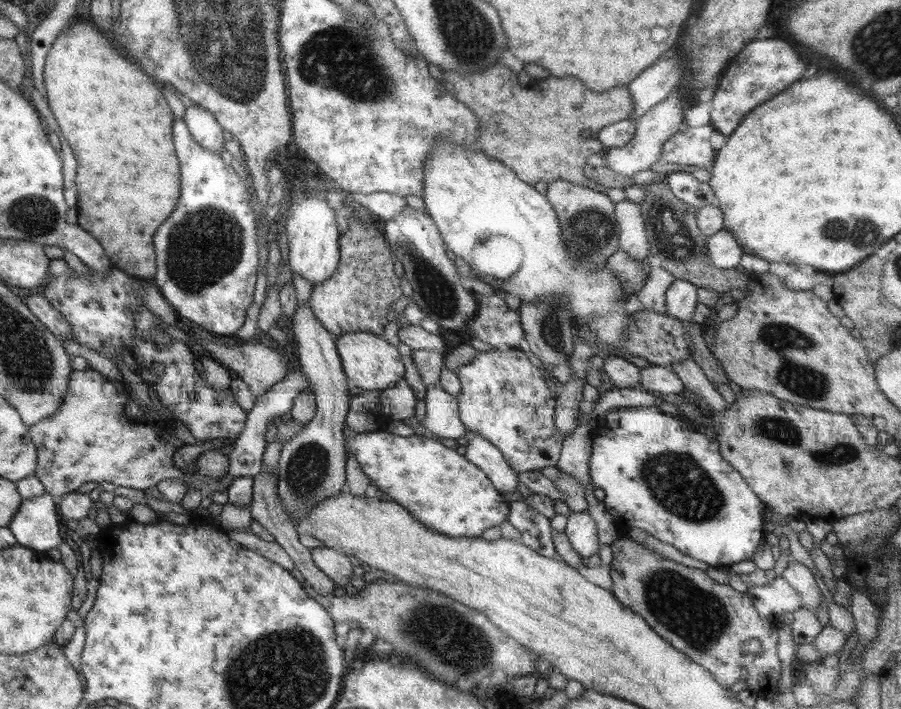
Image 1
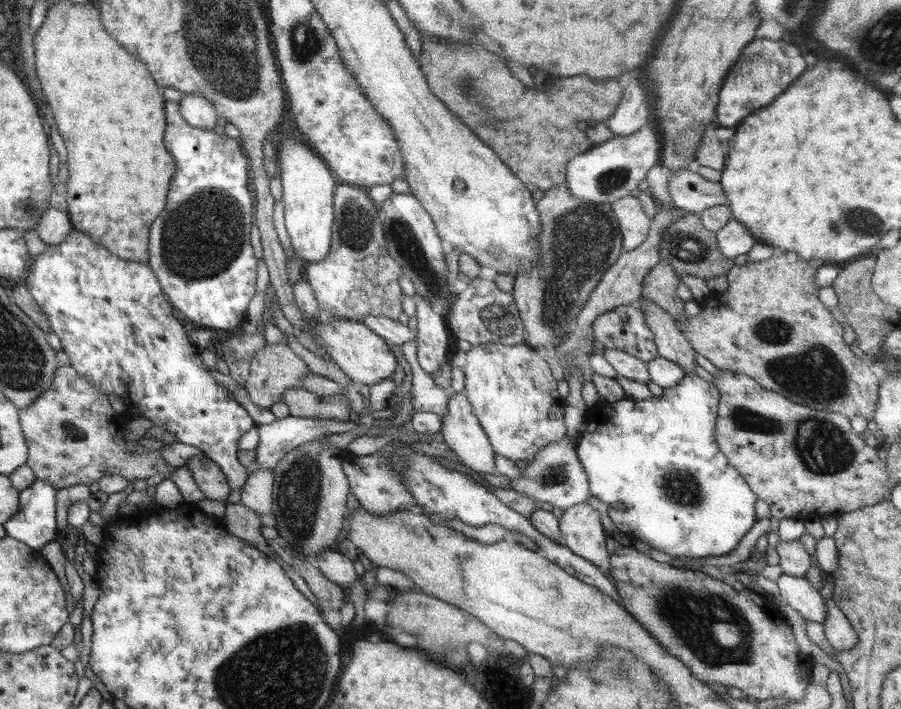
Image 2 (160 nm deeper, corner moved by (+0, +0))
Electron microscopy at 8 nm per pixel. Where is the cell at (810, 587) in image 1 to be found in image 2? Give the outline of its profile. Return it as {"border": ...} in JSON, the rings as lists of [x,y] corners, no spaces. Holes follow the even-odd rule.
{"border":[[[779,539],[775,548],[779,554],[779,565],[783,574],[796,576],[796,578],[806,578],[806,573],[813,566],[813,562],[810,553],[799,540]]]}

